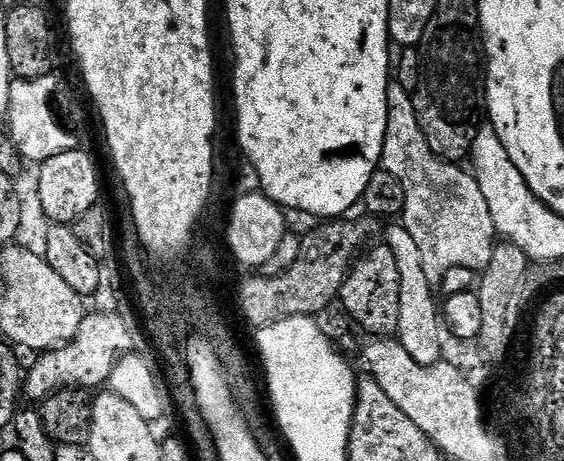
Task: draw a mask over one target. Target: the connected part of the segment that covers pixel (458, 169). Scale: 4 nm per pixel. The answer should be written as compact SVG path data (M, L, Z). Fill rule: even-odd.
M393 81L387 90L386 101L389 102L389 119L386 123L385 144L382 146L381 169L396 178L403 195L403 213L401 225L416 242L417 251L421 254L425 277L433 285L439 285L445 273L453 268L469 268L470 271L482 273L493 257L497 242L497 232L489 206L481 193L475 176L458 164L446 163L436 157L429 149L429 143L420 129L412 94L399 82Z

